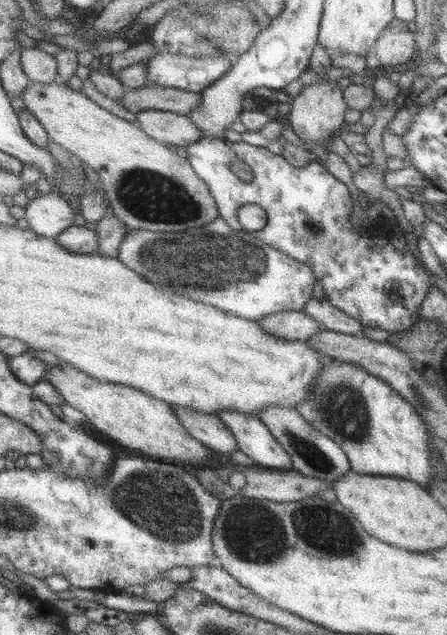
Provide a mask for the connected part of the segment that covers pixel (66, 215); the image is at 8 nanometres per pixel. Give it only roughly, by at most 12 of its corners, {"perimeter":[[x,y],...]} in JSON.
{"perimeter":[[61,194],[32,200],[30,228],[52,239],[76,225]]}

